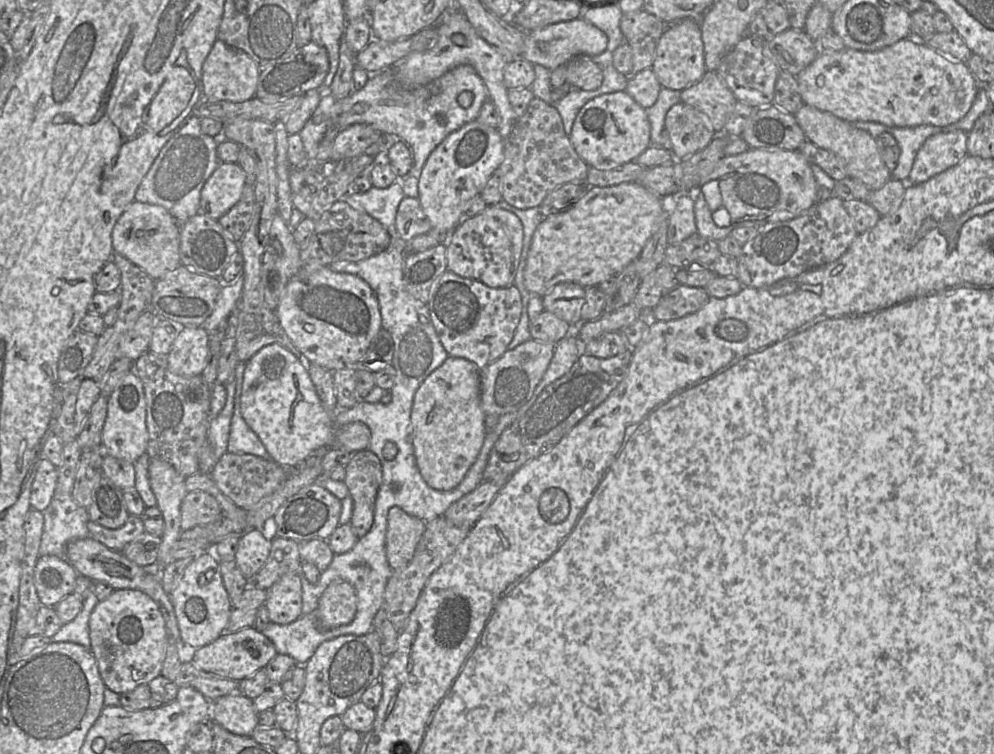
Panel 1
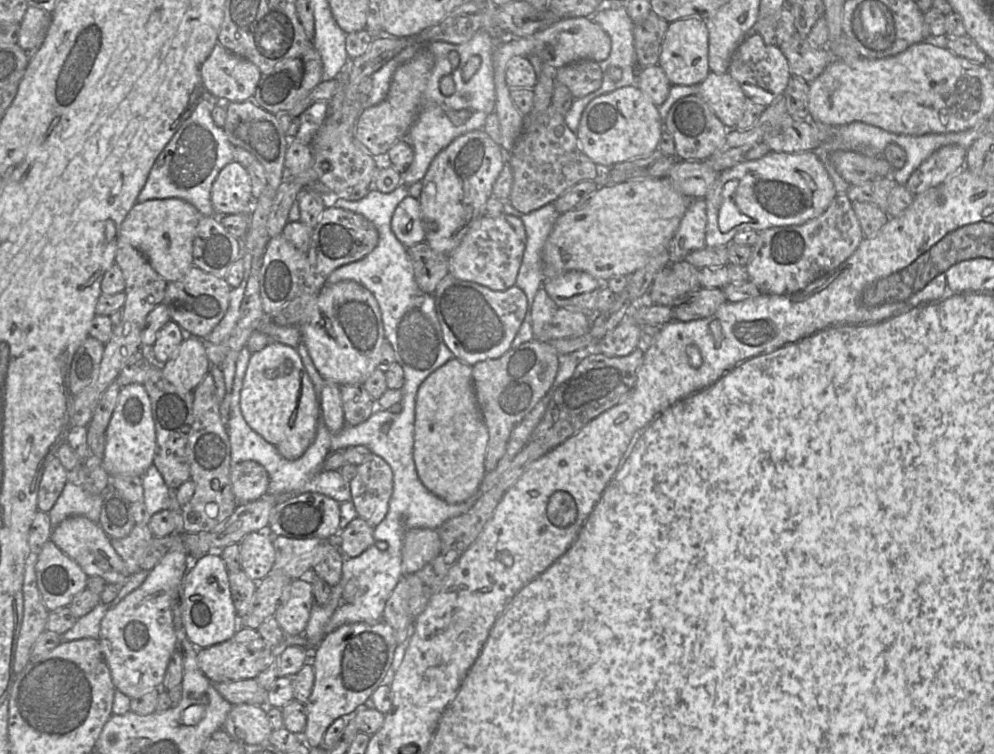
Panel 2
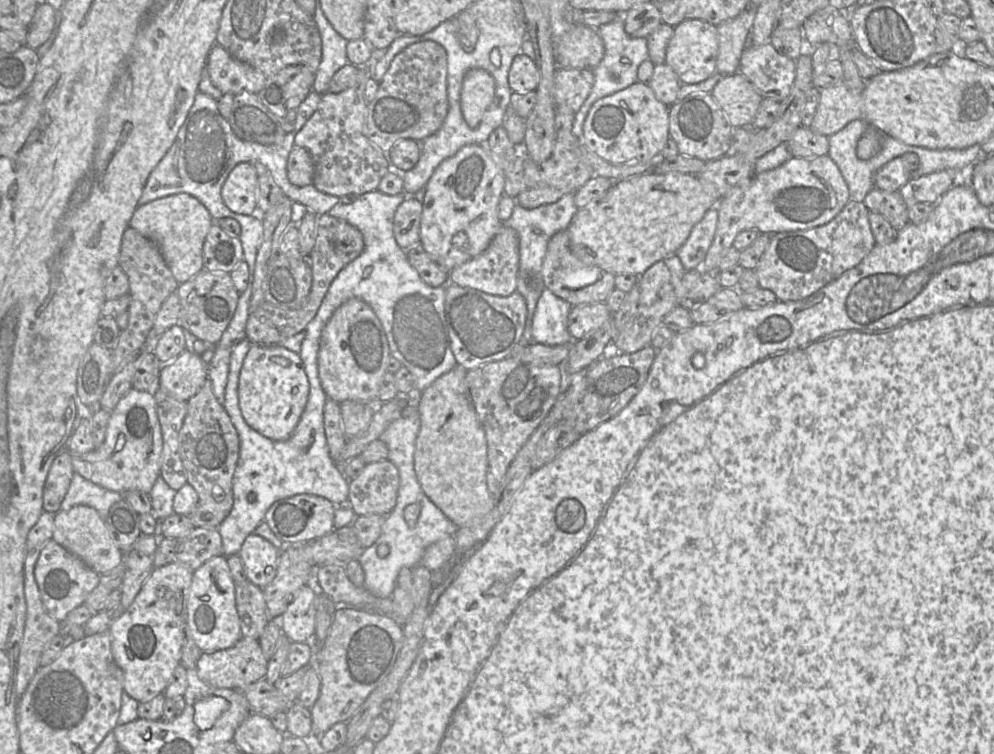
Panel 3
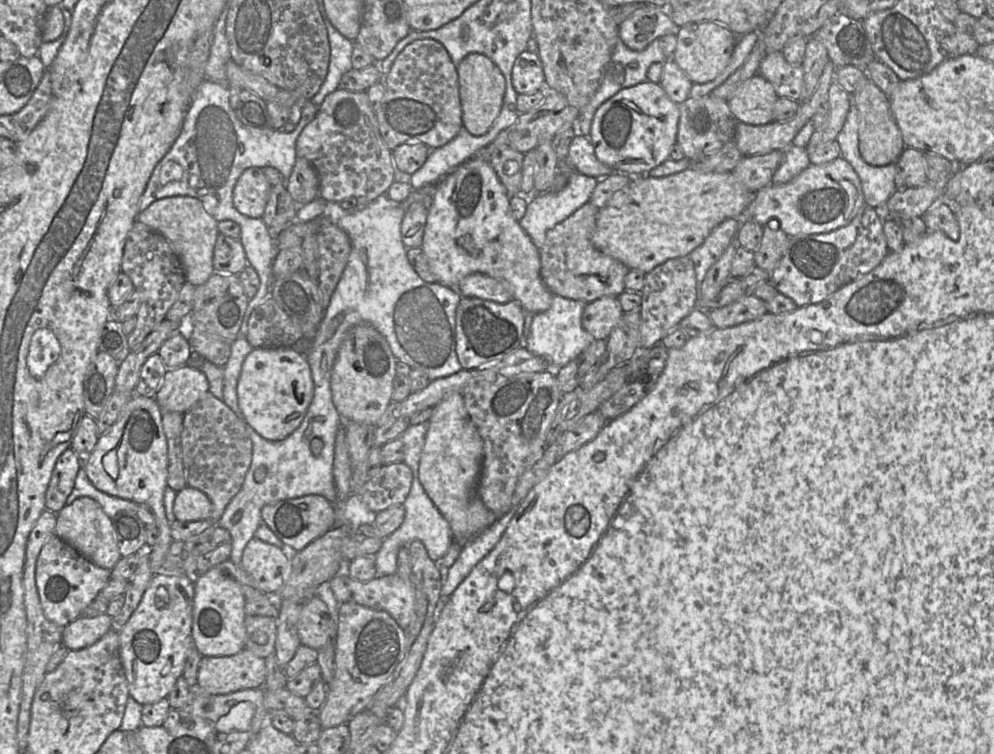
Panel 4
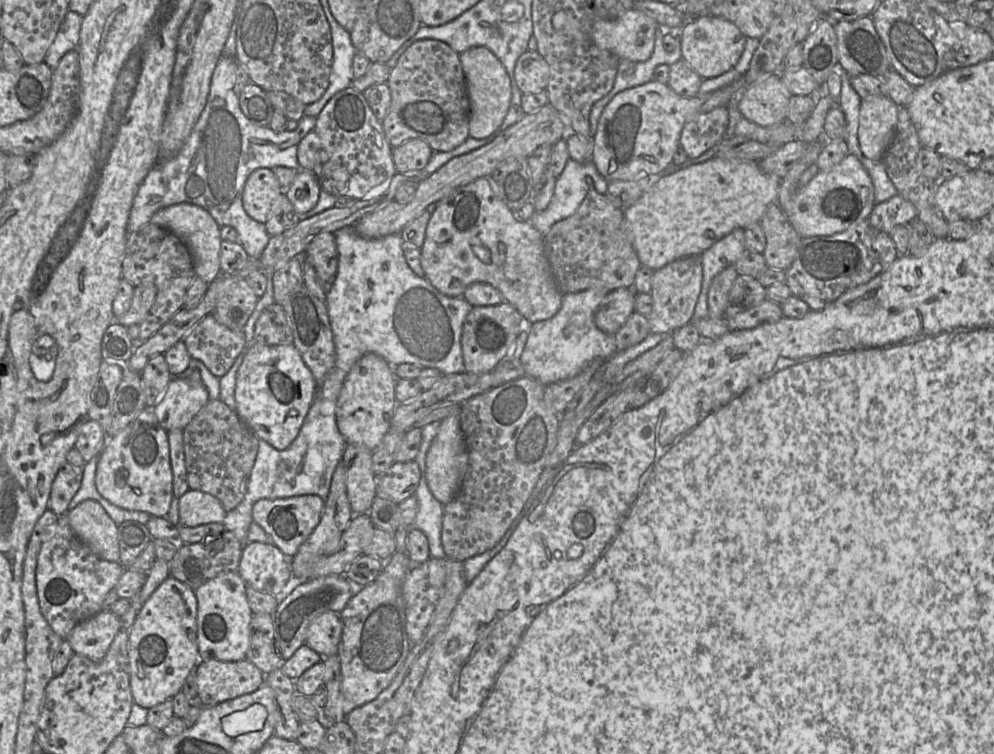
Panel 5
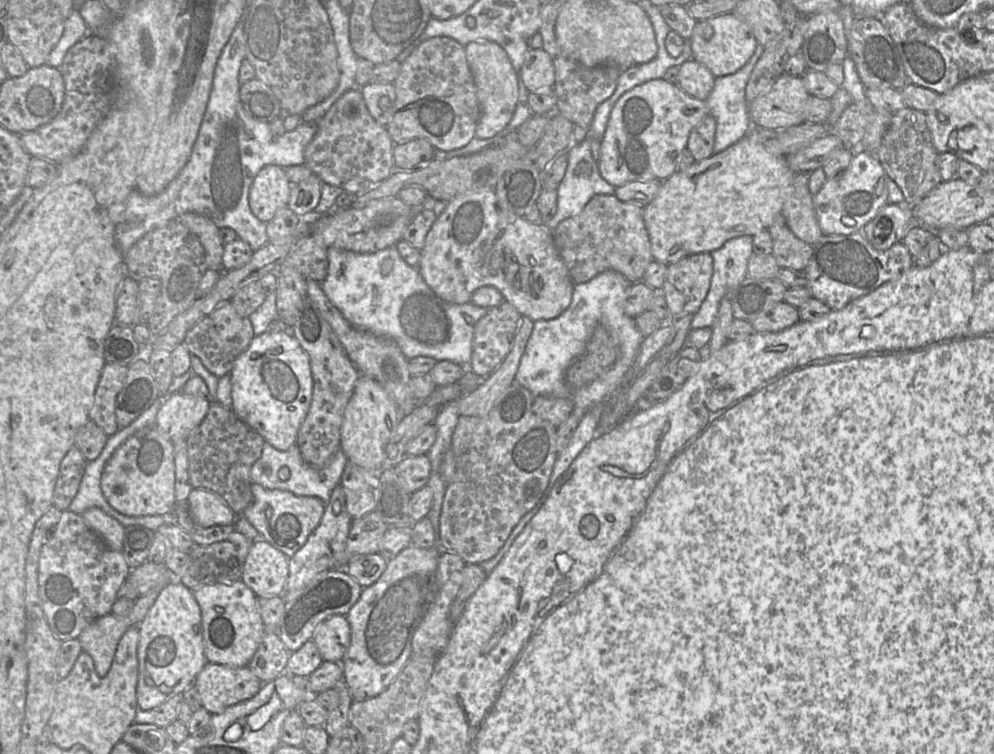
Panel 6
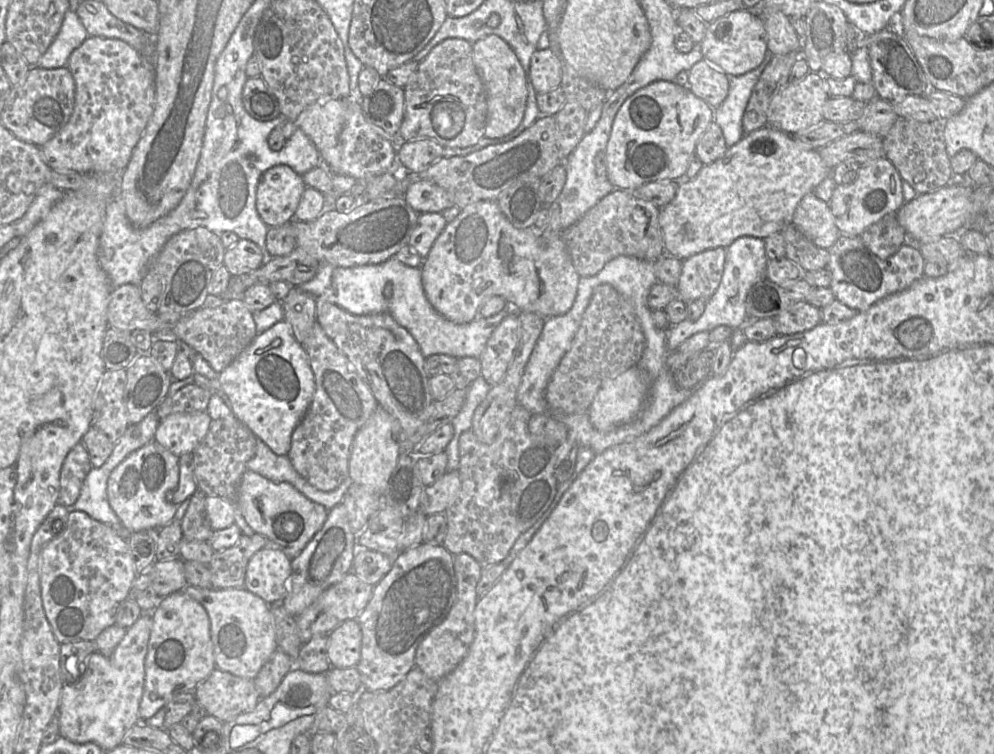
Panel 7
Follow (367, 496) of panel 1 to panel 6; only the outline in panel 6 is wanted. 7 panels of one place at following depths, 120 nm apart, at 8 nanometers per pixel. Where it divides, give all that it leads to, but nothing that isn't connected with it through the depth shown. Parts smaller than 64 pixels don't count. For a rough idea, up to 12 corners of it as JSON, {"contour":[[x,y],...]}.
{"contour":[[426,455],[406,456],[394,469],[411,495],[427,485]]}

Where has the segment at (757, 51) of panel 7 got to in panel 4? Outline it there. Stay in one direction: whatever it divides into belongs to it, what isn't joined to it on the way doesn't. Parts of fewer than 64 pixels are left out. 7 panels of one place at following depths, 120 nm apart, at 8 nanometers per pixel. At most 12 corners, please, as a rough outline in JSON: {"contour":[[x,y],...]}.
{"contour":[[712,22],[679,27],[673,61],[693,84],[714,80],[737,37]]}

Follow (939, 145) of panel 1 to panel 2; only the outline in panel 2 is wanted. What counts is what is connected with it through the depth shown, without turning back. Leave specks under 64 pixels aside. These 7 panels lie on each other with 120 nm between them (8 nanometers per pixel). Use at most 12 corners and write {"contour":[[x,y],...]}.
{"contour":[[942,146],[911,174],[914,195],[965,167],[967,149]]}

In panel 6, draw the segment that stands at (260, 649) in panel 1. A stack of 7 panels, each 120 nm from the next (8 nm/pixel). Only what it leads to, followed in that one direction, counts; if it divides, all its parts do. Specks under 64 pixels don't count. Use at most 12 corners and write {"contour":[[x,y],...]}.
{"contour":[[207,662],[194,686],[213,715],[251,699],[262,683],[247,666]]}

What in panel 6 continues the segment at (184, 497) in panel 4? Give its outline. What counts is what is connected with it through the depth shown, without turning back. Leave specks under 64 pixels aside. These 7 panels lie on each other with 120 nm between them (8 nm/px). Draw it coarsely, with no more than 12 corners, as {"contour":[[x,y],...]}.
{"contour":[[192,489],[197,527],[234,525],[236,514],[217,495]]}

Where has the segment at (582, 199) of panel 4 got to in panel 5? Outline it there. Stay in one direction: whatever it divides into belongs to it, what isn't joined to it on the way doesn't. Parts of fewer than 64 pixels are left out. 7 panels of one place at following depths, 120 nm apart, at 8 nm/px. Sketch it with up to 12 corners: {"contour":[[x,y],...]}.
{"contour":[[569,158],[548,207],[529,222],[544,236],[609,181],[593,160]]}

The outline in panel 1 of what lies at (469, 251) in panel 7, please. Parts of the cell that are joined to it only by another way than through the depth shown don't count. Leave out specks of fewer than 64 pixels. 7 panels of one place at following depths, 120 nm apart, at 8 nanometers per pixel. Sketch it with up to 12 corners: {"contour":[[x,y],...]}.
{"contour":[[498,130],[450,133],[419,175],[433,230],[450,234],[504,159]]}

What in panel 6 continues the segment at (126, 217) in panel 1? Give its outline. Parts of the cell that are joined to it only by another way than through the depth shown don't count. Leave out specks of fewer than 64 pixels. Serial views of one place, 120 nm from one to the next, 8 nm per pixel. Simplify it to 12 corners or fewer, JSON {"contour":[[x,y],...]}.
{"contour":[[191,212],[181,223],[199,238],[207,268],[221,271],[224,245],[210,219]]}

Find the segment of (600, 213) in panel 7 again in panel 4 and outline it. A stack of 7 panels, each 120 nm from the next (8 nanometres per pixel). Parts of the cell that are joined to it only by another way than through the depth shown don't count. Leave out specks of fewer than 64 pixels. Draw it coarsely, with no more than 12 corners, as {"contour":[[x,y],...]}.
{"contour":[[589,201],[546,233],[541,277],[587,304],[618,297],[630,269],[593,245]]}

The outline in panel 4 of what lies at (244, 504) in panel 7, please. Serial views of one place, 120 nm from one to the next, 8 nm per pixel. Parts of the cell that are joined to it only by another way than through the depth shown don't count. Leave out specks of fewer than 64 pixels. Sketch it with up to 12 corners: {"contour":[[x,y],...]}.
{"contour":[[305,495],[265,505],[262,520],[293,552],[336,526],[335,504]]}

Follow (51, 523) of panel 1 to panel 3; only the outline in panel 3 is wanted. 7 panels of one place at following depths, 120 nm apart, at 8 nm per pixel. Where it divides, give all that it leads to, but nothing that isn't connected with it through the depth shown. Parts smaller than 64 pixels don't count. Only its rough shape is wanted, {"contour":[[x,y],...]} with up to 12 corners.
{"contour":[[74,472],[61,510],[88,505],[105,520],[124,493]]}

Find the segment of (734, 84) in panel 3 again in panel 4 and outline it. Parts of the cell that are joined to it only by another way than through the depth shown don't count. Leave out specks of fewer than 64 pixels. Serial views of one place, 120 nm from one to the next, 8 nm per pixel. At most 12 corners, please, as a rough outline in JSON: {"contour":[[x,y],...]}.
{"contour":[[757,73],[726,101],[737,122],[773,121],[772,84]]}

